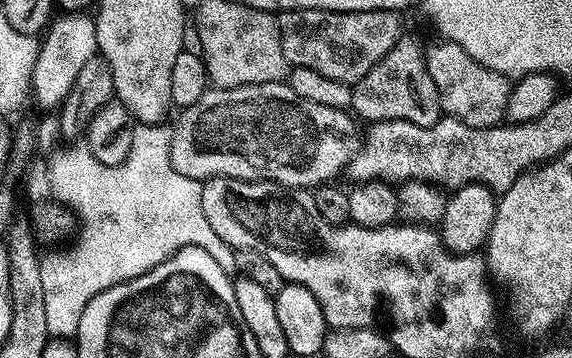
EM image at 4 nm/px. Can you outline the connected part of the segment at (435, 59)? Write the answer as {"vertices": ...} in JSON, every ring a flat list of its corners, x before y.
{"vertices":[[438,41,435,47,427,46,425,53,428,73,432,73,432,81,436,81,436,89,442,102,443,112,449,118,459,119,461,123,469,127,496,127,506,119,512,86,511,80,507,76,480,65,480,61,476,61,471,55,464,53,460,49,460,45,449,41]]}

